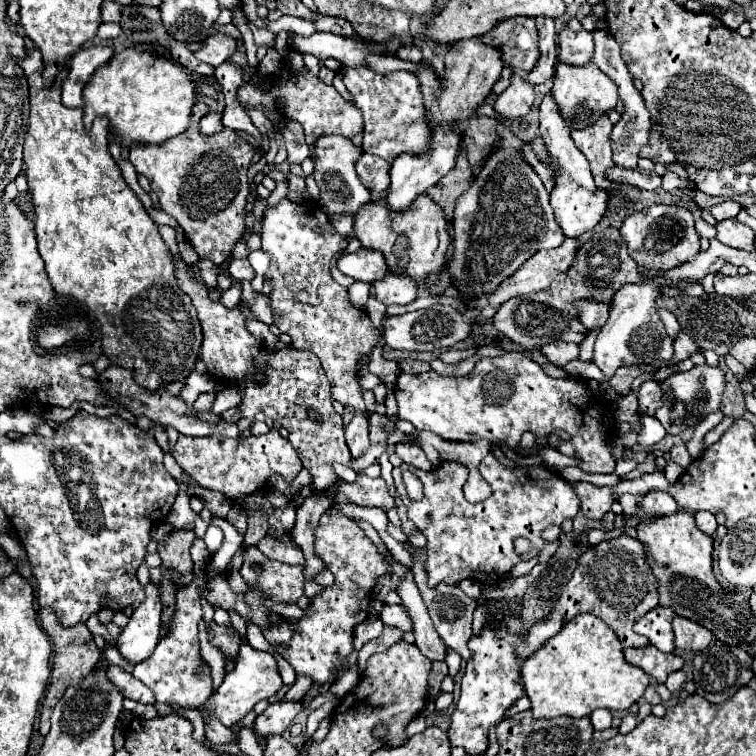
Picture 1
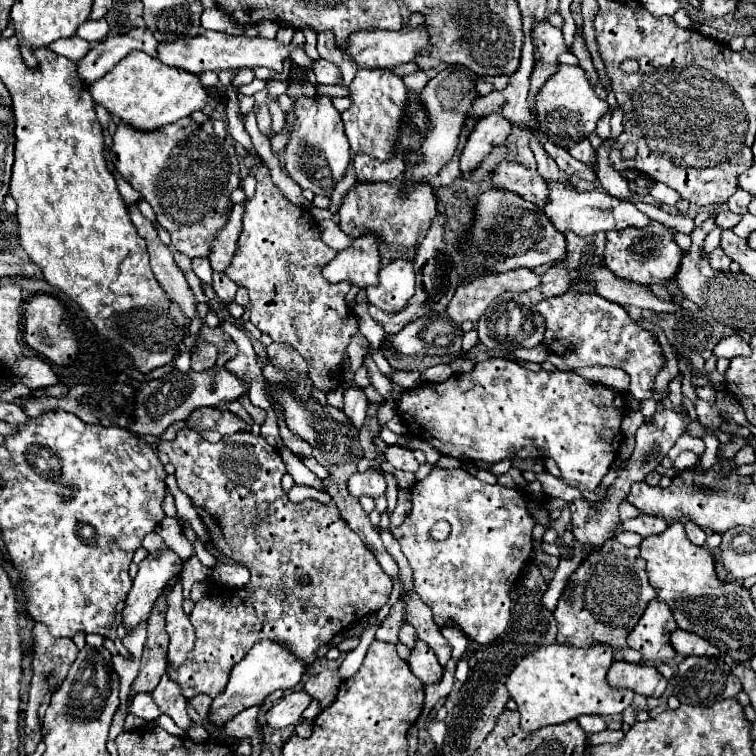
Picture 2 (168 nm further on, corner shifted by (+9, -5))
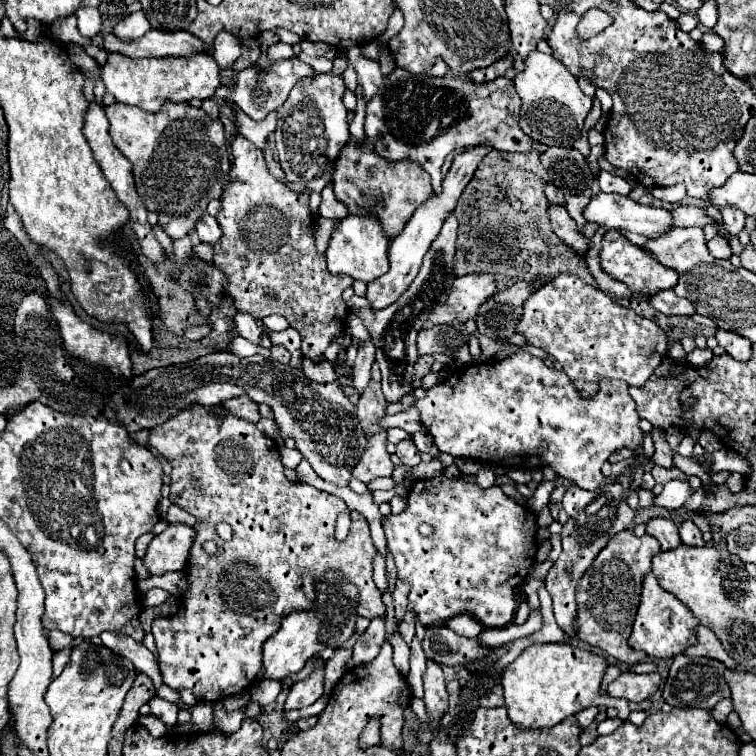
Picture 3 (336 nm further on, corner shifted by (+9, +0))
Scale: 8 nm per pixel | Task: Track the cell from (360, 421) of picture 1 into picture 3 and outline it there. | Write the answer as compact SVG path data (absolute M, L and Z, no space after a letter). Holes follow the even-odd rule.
M360 342L358 358L352 368L352 386L358 394L362 394L370 382L370 368L374 364L374 346L372 342Z

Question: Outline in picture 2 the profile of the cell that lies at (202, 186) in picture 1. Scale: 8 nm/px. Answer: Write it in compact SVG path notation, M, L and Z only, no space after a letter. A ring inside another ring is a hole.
M184 117L156 131L136 131L128 127L128 123L118 123L114 133L112 157L120 175L152 205L158 217L158 225L172 235L172 245L190 259L206 257L210 253L210 243L214 235L224 227L228 219L224 215L228 195L240 185L234 147L216 141L212 121L208 119L204 123L196 123L192 117Z

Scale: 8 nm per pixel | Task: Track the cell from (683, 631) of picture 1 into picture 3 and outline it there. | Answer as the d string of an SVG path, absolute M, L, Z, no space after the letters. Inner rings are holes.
M698 626L696 628L696 644L688 646L688 650L684 650L684 654L688 656L708 656L708 658L716 658L720 662L726 664L726 668L734 670L736 668L736 662L726 654L726 650L722 648L722 644L718 642L718 638L714 636L712 630L704 628L704 626Z

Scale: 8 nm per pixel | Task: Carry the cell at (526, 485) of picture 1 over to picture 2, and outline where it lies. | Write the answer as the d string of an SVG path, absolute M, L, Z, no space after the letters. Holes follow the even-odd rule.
M434 469L422 481L410 487L412 511L406 515L404 523L392 529L394 539L400 543L412 571L414 585L420 599L432 609L436 625L458 625L474 643L488 645L498 639L510 623L510 587L524 575L532 559L532 527L534 519L526 509L526 495L518 489L508 489L502 485L488 485L466 473L464 469ZM436 521L448 521L452 531L446 541L434 541L428 537L430 527Z

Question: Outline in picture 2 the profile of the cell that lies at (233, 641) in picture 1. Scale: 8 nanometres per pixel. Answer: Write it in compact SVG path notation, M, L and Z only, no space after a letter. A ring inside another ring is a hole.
M180 429L178 435L176 435L176 439L174 441L168 441L168 443L160 443L158 445L158 451L166 453L170 457L170 463L176 467L176 473L174 475L178 479L178 487L180 487L182 493L186 493L190 497L192 507L200 515L200 519L202 519L202 523L204 523L204 527L208 531L208 537L210 537L212 545L216 547L218 555L222 557L222 561L224 563L238 563L238 565L242 565L242 567L246 567L250 571L250 583L248 585L244 585L240 589L220 589L220 595L216 595L216 597L210 597L208 595L204 601L198 601L194 605L194 611L190 613L190 621L192 621L194 631L196 631L196 643L194 643L192 651L188 653L188 659L180 667L176 667L176 669L170 669L168 667L169 670L167 670L168 677L180 685L182 695L186 699L192 699L194 695L200 695L200 693L204 693L204 695L208 695L212 699L218 697L226 689L226 685L228 685L232 667L238 661L242 661L246 657L246 653L252 649L252 645L258 643L260 639L272 639L272 641L278 641L278 643L286 643L286 647L298 659L302 659L308 665L312 665L316 661L316 655L314 653L316 653L316 649L320 645L332 641L340 631L344 631L352 623L360 621L362 617L380 611L386 605L388 595L392 591L392 583L390 583L392 579L382 571L382 567L378 565L378 561L372 555L372 551L368 551L368 547L362 543L362 539L348 527L348 523L340 517L340 511L336 509L336 505L332 501L328 505L324 505L324 503L314 501L314 499L306 499L302 503L292 503L288 499L288 495L286 495L286 491L282 489L282 483L280 483L282 481L282 475L284 475L282 457L280 457L278 449L272 447L264 437L254 437L250 431L240 431L240 433L234 433L234 435L224 435L218 443L208 443L194 429Z

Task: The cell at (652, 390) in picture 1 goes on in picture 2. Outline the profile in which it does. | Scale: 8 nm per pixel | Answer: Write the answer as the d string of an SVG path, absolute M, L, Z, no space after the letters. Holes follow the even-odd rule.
M574 293L544 299L536 305L536 311L544 317L544 341L542 345L562 357L570 369L607 366L623 369L630 375L630 395L636 401L652 397L652 387L658 372L665 366L662 353L654 335L636 325L624 307L612 303L596 293Z

